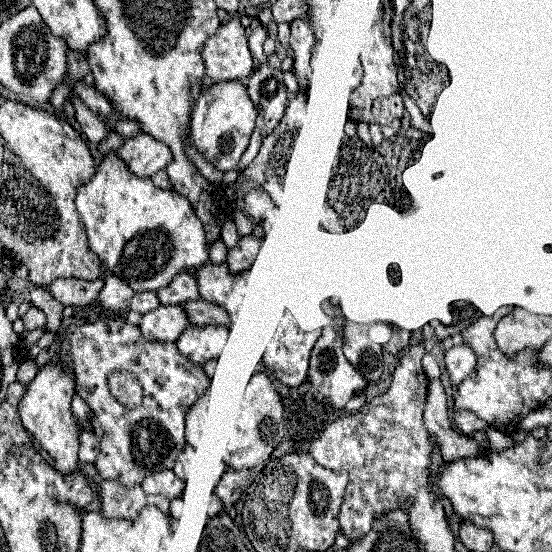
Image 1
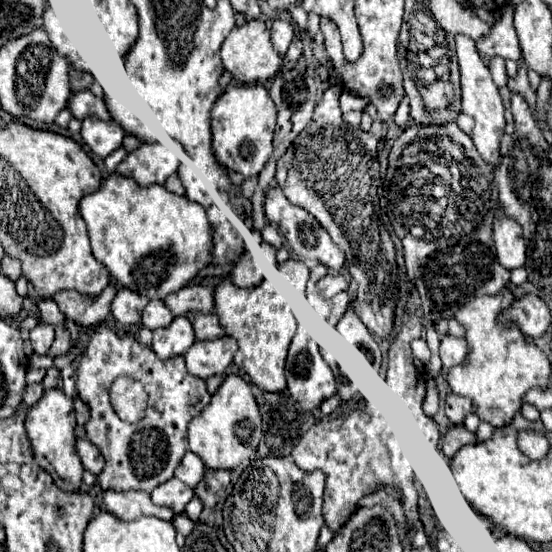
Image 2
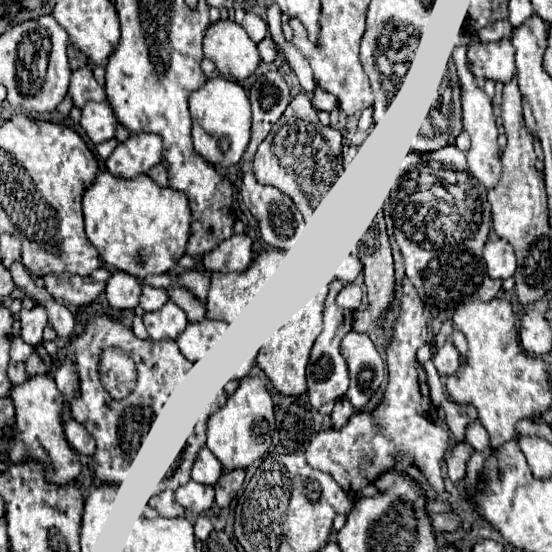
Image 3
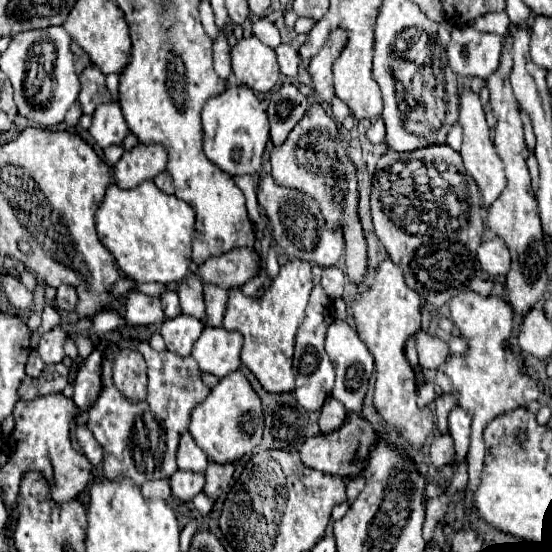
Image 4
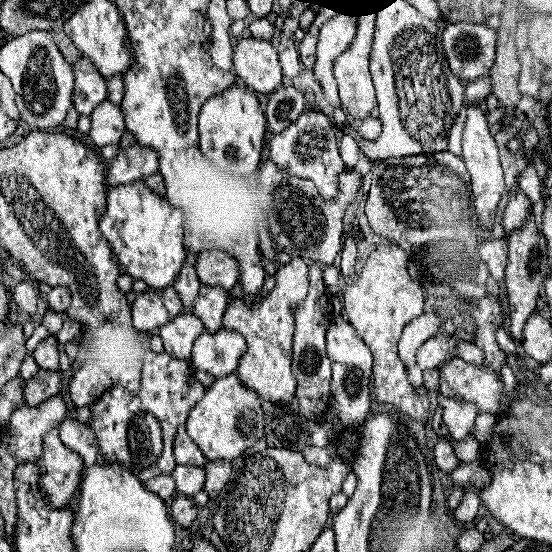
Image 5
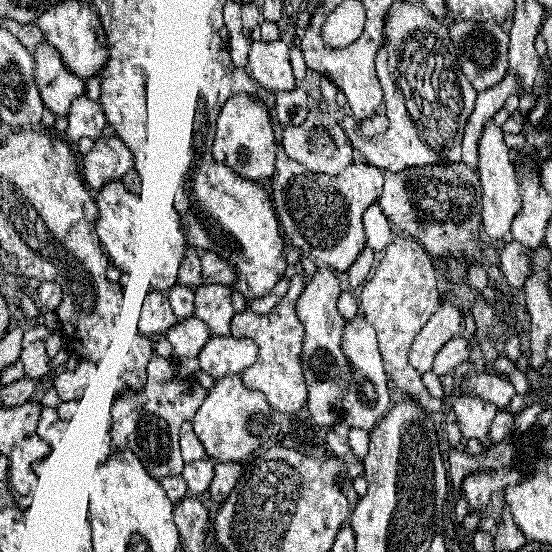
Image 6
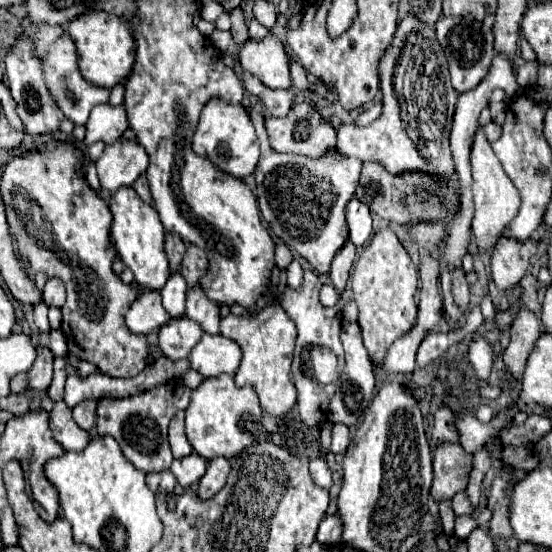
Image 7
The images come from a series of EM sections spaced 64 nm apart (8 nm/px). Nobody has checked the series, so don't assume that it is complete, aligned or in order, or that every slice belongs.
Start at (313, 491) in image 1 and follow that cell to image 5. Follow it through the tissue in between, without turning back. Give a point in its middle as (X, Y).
(276, 506)

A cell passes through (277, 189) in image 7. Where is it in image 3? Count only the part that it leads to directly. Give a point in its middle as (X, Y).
(279, 223)

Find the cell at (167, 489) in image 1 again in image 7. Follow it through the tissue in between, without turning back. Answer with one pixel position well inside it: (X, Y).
(188, 470)

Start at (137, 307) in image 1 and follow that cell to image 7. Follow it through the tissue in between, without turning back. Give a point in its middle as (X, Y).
(173, 296)

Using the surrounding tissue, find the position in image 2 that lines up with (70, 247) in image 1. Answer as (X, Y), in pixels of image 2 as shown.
(73, 258)

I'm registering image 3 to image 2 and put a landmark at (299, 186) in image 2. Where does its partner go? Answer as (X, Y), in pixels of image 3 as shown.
(276, 175)

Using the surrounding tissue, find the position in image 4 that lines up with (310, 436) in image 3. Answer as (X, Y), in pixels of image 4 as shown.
(304, 432)

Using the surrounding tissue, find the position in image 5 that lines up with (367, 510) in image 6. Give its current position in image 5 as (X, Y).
(349, 506)

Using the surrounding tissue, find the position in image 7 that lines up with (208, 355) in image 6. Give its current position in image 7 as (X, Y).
(200, 353)

